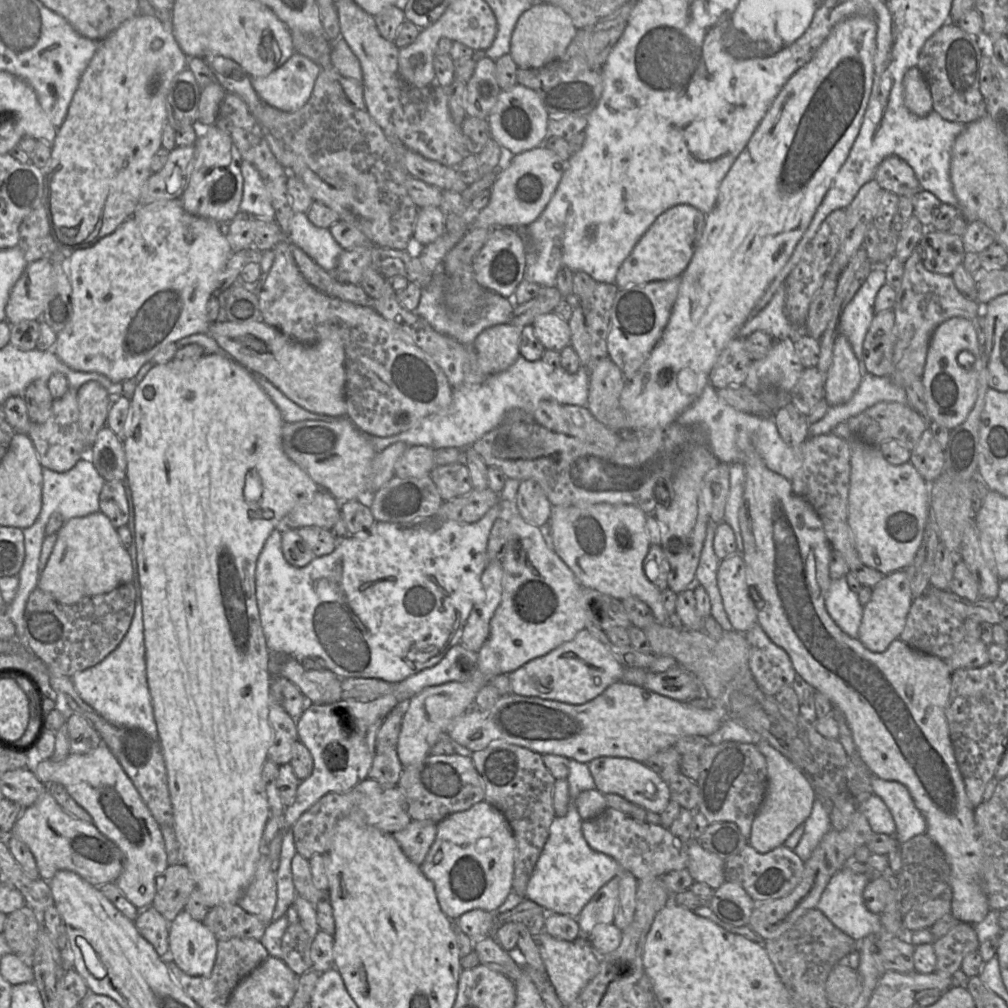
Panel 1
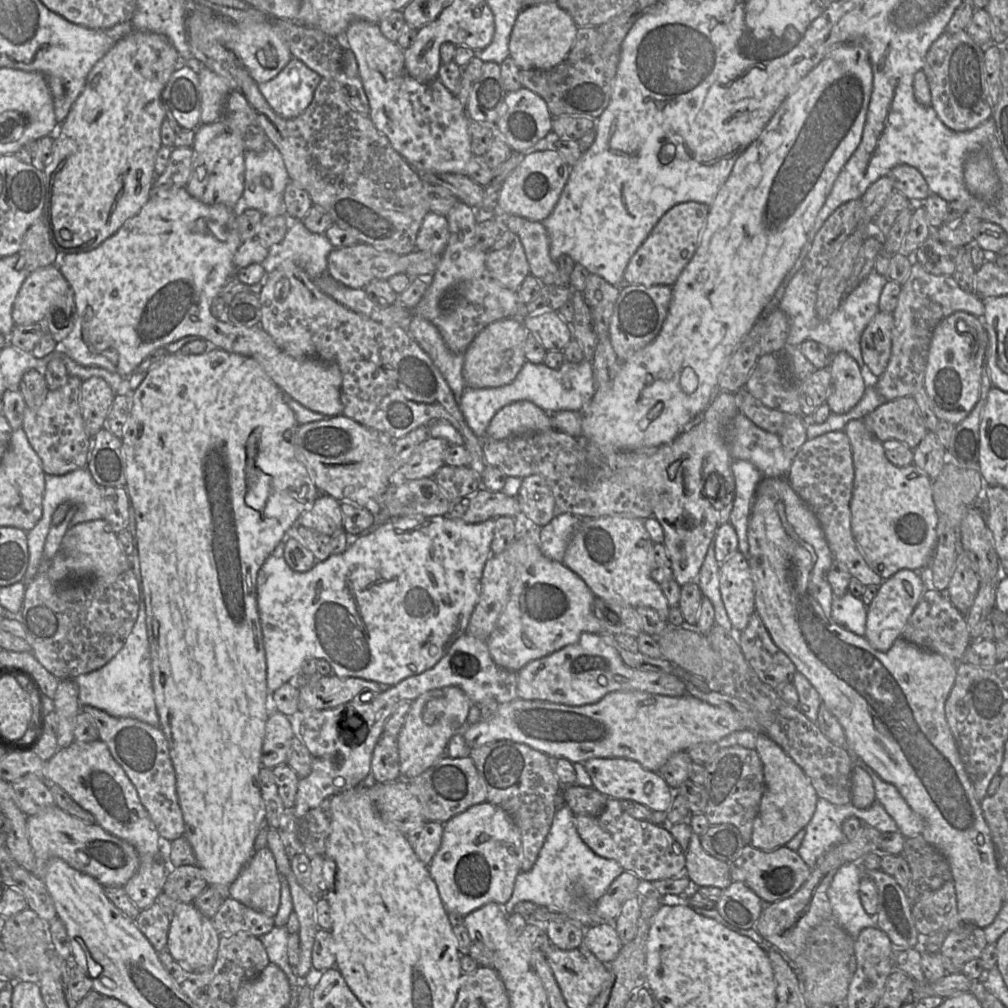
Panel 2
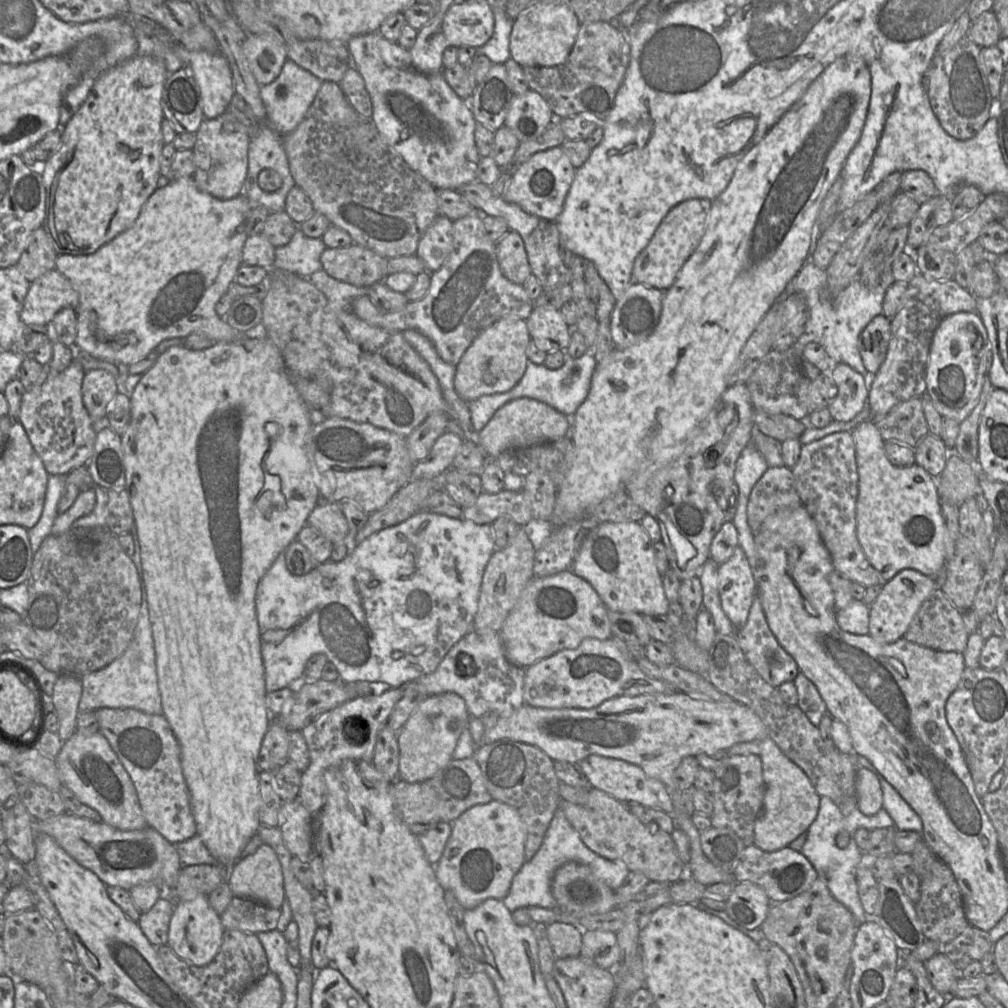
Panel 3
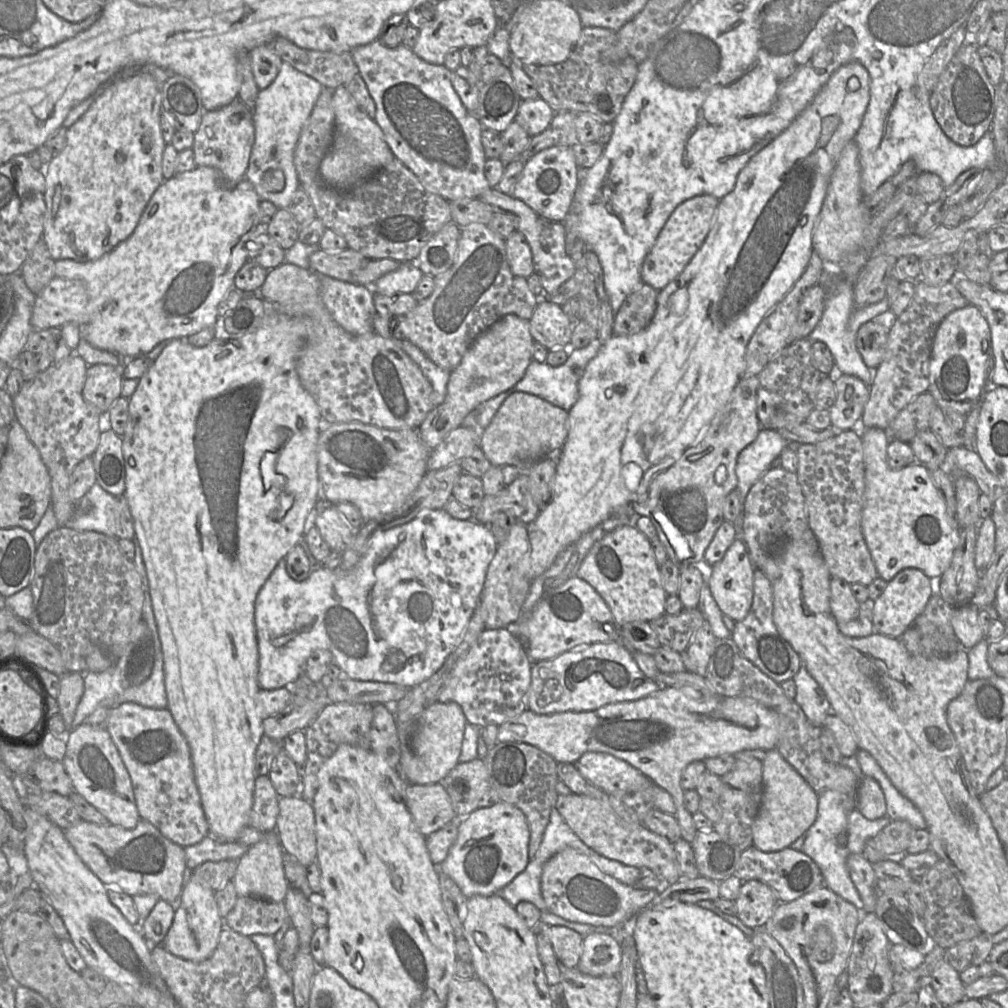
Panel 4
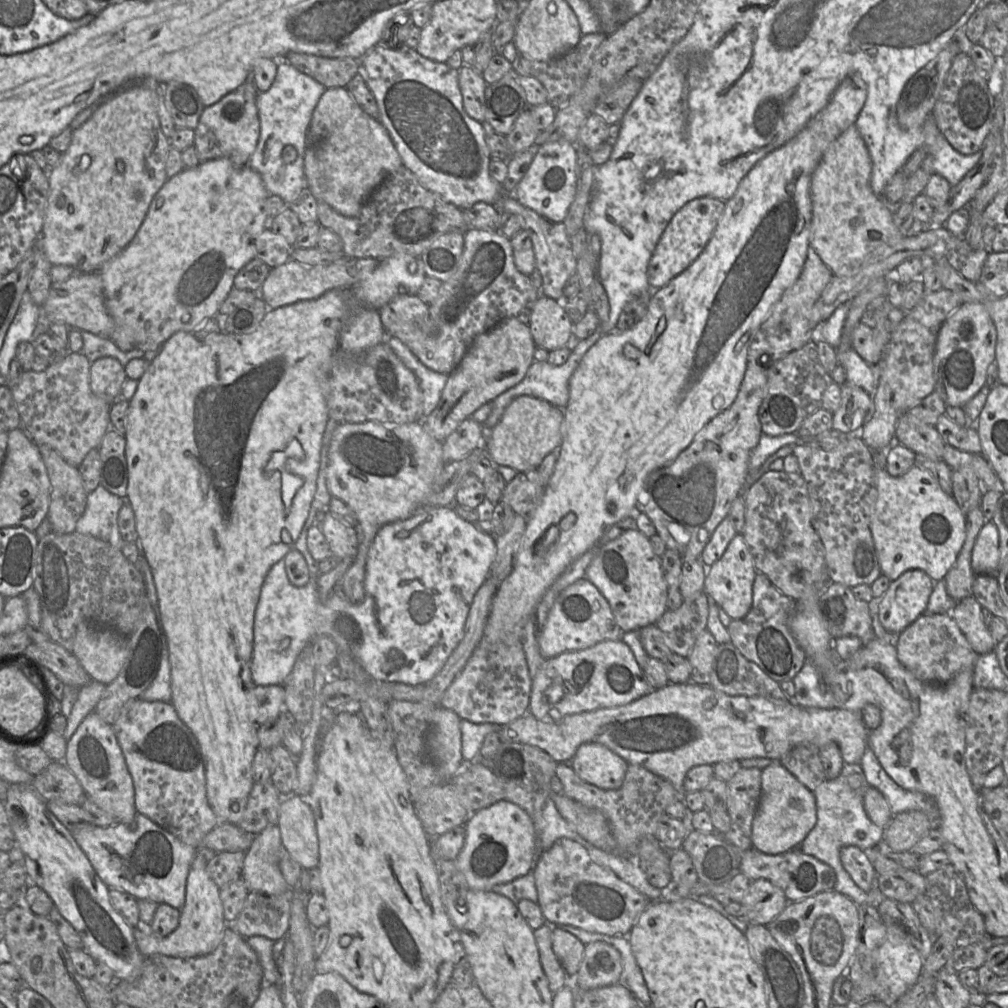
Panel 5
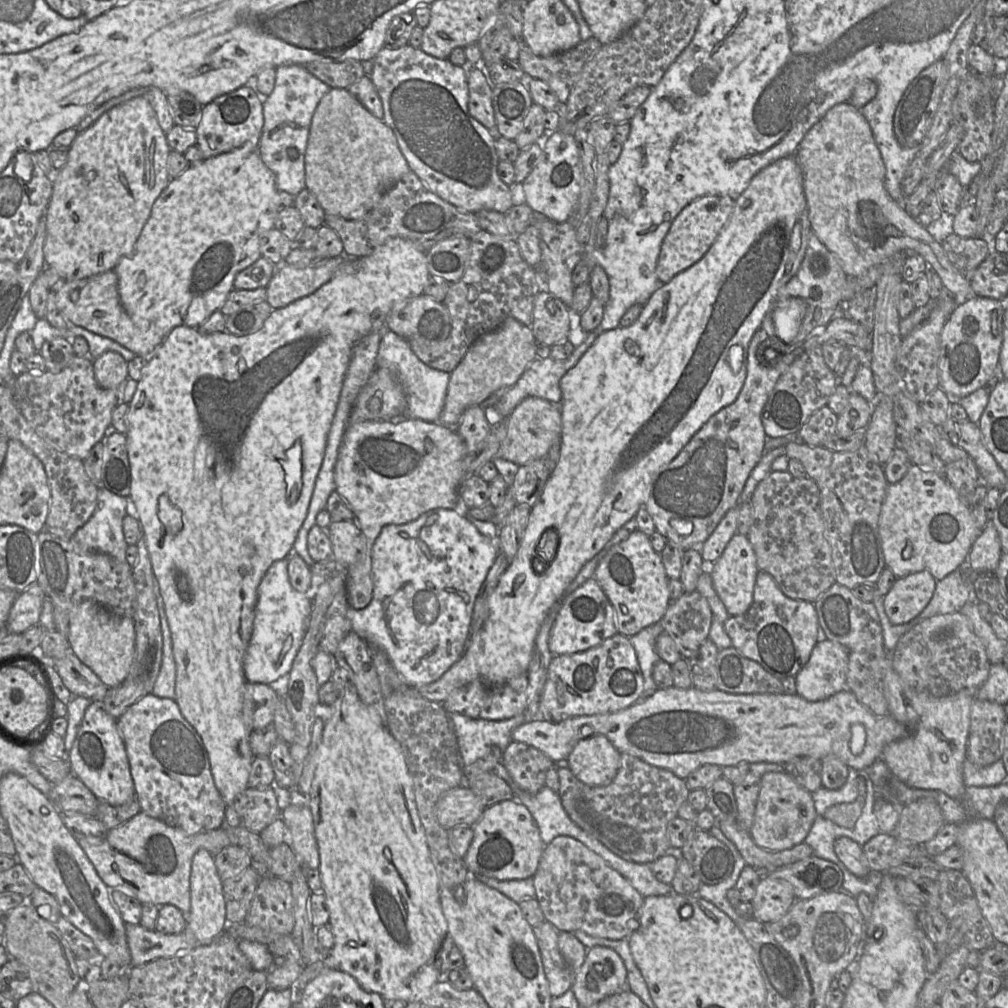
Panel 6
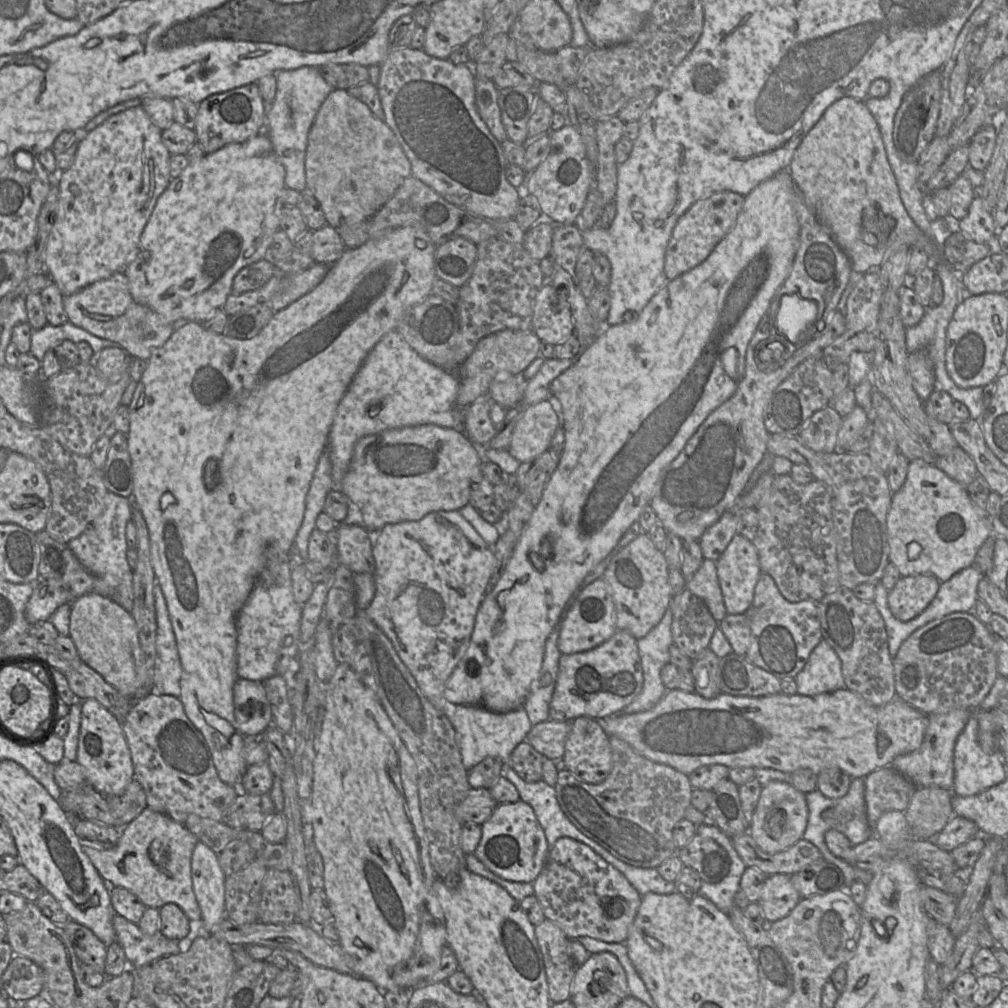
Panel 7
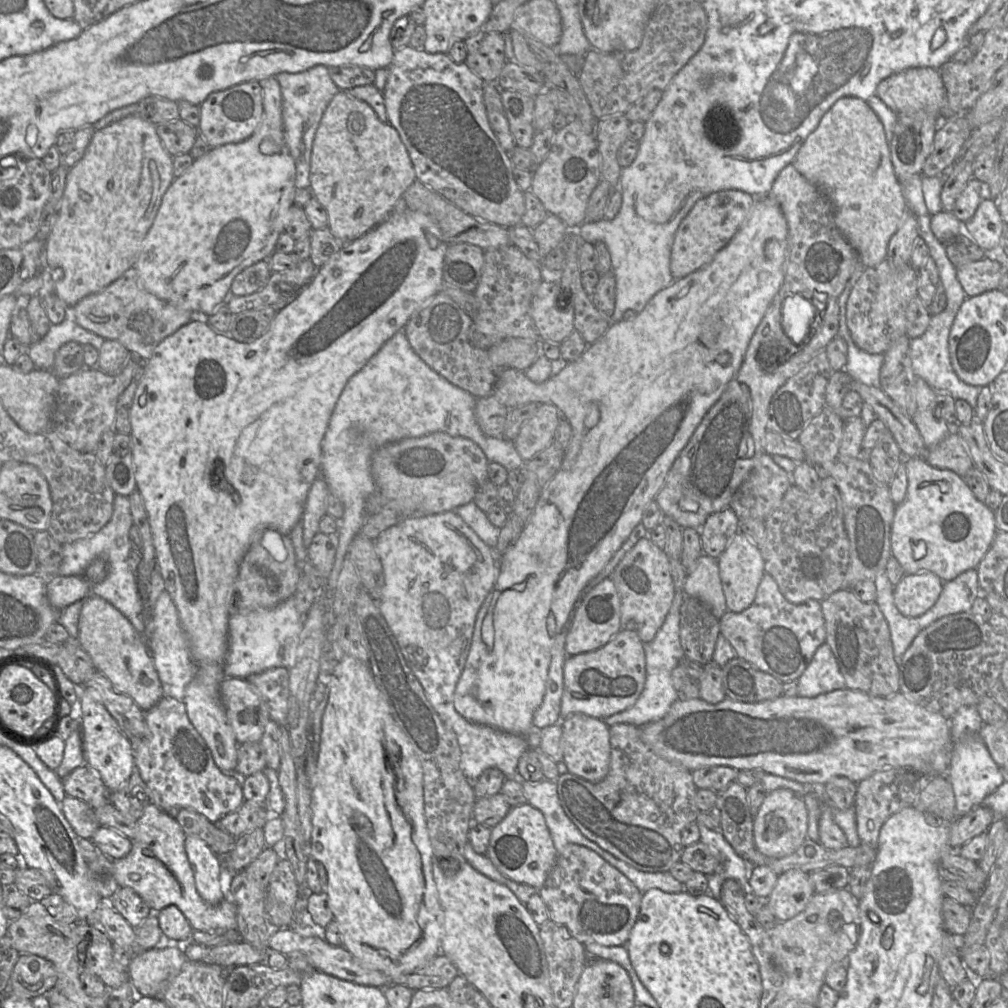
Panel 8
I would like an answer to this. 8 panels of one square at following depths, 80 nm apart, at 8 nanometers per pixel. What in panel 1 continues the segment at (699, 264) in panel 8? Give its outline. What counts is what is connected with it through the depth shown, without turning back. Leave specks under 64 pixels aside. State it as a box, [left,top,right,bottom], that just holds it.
[615,204,707,289]

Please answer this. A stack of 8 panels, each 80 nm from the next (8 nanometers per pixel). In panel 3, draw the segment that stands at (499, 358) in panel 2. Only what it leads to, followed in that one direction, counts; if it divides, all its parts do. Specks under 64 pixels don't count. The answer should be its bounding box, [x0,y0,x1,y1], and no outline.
[454,318,530,403]

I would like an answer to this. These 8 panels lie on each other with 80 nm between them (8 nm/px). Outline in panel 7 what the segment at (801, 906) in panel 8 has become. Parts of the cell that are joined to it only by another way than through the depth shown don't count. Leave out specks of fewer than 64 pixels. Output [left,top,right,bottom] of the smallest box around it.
[757,873,802,922]

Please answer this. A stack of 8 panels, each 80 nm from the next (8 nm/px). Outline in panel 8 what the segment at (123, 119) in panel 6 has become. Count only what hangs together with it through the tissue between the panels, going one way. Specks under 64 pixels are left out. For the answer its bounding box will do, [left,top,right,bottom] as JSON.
[44,115,175,307]

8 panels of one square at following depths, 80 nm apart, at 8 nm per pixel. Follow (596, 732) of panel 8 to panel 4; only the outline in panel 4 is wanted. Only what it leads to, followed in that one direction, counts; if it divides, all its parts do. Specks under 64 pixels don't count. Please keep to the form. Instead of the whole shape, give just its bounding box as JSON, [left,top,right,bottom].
[575,752,654,794]

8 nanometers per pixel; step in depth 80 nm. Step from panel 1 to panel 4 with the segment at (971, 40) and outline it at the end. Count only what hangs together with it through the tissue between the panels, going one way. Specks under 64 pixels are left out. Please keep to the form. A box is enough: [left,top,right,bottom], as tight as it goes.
[929,43,996,146]

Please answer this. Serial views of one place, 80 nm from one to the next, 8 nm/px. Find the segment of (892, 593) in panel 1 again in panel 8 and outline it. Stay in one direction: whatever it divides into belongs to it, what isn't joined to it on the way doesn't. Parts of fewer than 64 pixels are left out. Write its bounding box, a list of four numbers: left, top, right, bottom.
[894,572,943,617]

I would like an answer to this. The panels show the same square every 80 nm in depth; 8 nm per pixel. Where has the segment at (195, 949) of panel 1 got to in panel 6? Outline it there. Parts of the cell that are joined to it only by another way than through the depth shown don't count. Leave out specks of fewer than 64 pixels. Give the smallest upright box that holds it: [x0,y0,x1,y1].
[125,848,228,966]

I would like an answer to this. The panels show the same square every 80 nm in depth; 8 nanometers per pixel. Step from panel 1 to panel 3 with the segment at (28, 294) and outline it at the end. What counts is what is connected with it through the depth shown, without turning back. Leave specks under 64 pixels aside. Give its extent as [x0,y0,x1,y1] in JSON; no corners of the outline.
[20,268,78,325]

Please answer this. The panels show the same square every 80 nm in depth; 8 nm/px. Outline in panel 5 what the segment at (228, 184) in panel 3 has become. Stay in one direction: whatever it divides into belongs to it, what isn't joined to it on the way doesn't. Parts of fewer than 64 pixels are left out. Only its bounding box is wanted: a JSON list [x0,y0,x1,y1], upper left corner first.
[194,90,260,167]

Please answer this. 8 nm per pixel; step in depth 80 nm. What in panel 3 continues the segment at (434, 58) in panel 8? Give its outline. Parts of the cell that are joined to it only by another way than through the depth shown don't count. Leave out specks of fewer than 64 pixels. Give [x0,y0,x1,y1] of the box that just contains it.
[347,31,481,190]

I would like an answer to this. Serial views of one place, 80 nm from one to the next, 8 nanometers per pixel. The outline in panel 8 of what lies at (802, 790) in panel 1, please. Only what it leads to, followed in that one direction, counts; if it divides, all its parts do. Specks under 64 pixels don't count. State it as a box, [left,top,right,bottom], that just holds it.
[754,789,808,858]

